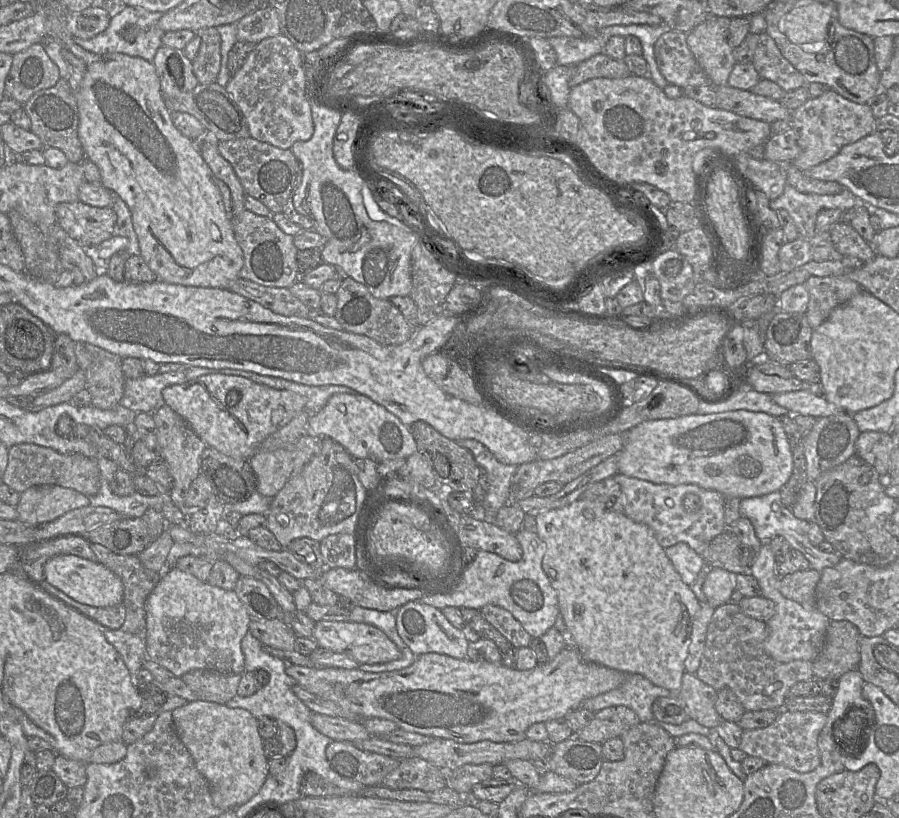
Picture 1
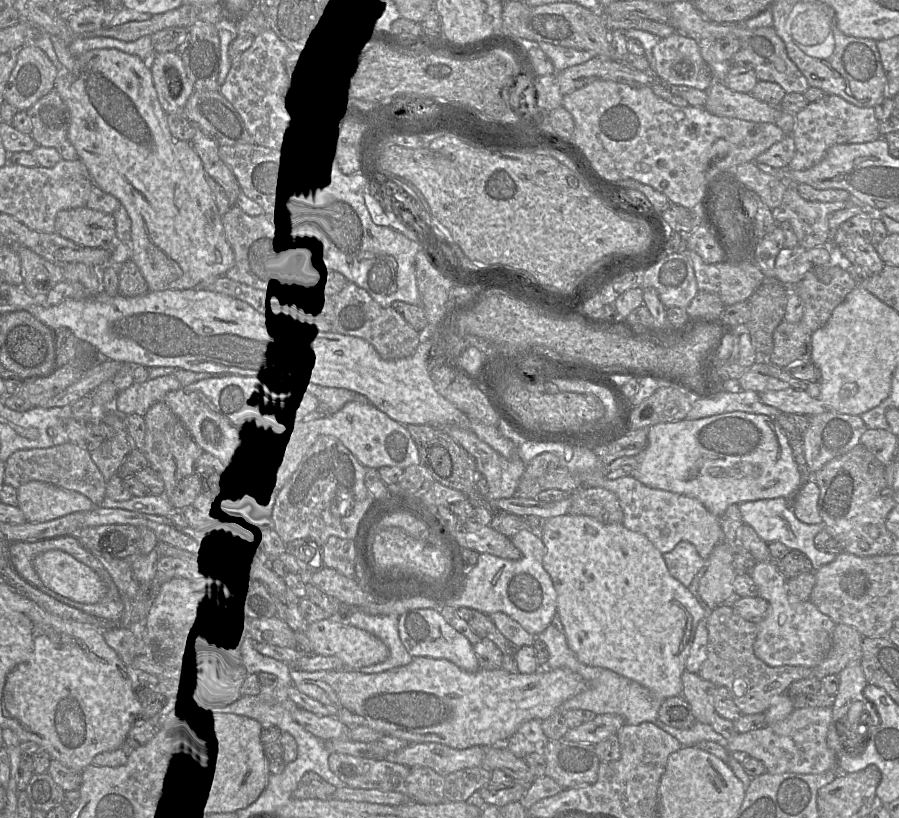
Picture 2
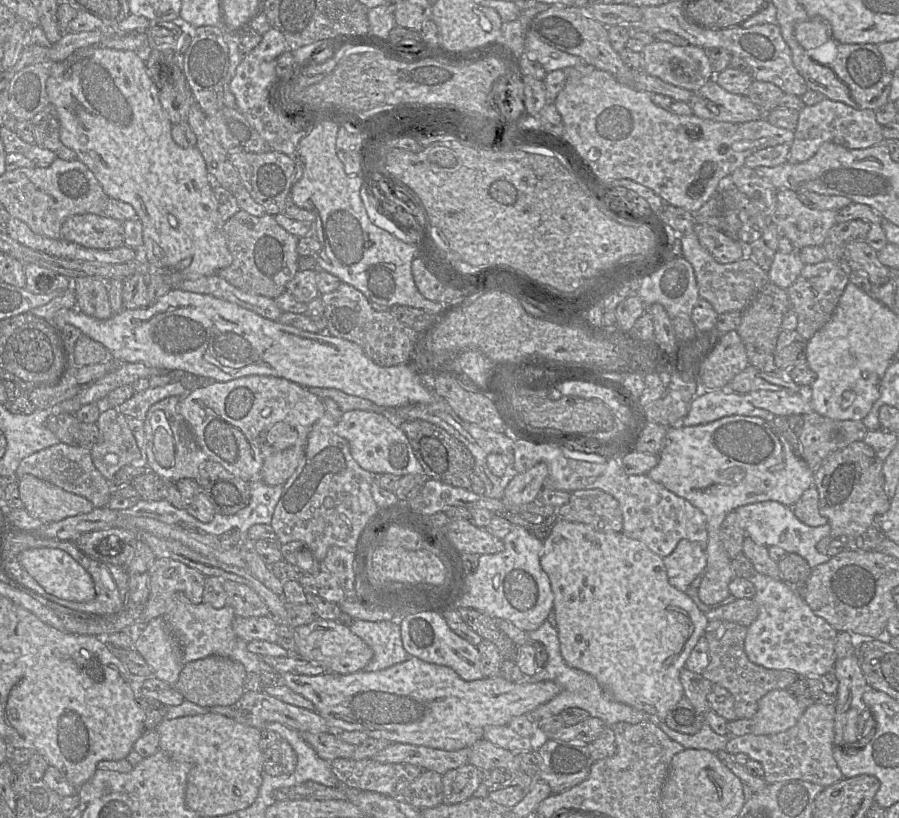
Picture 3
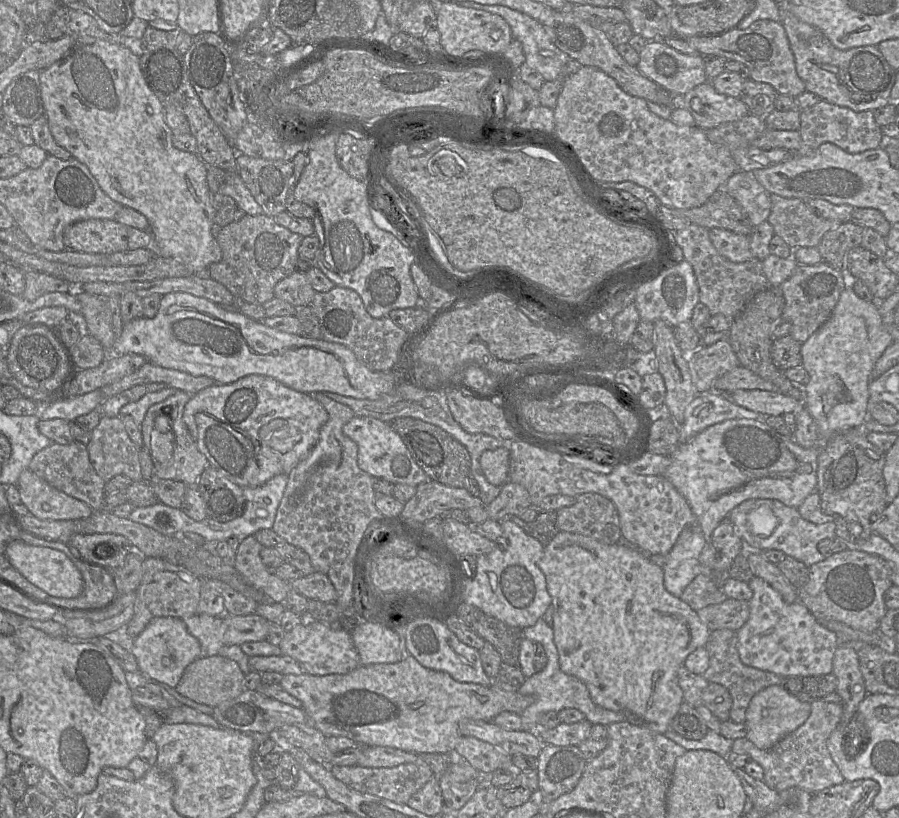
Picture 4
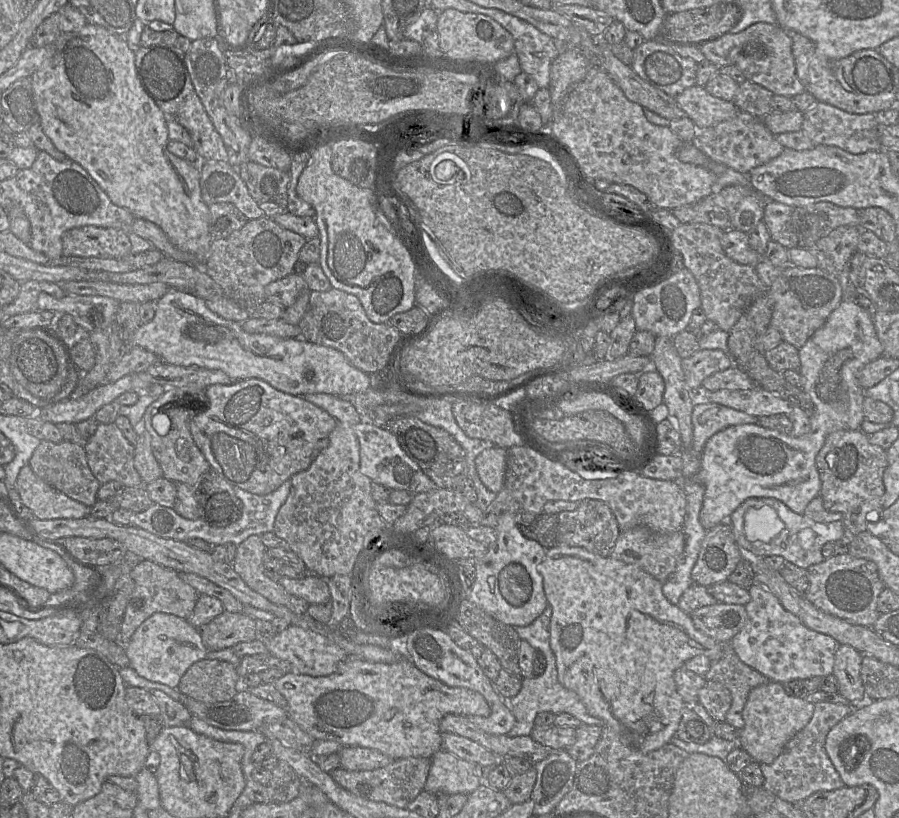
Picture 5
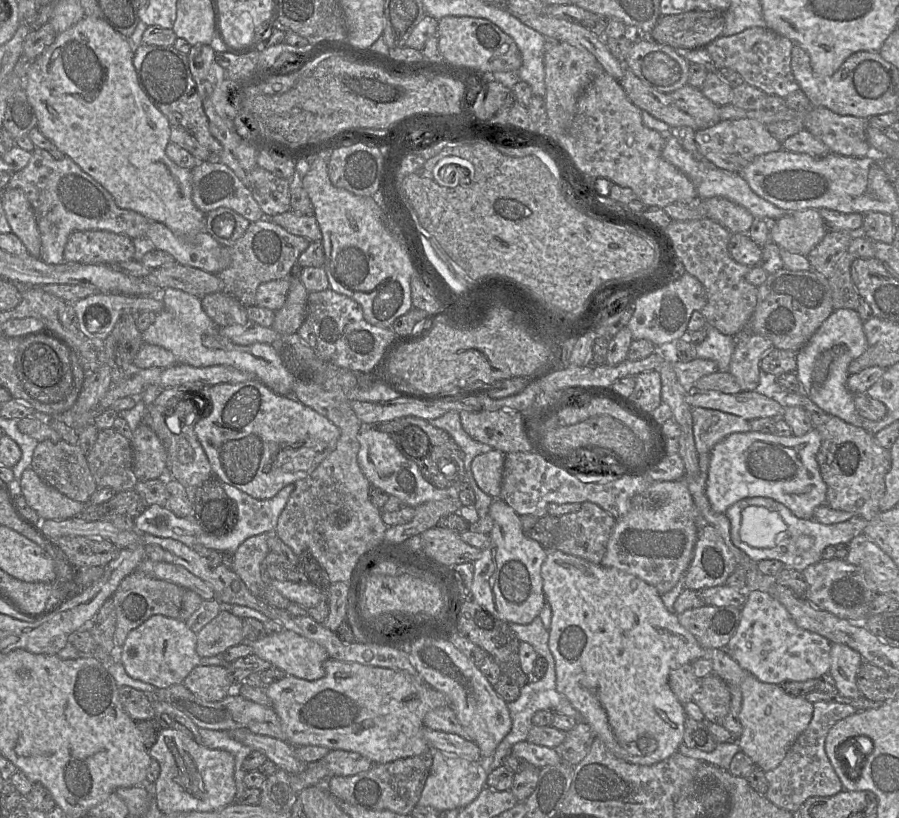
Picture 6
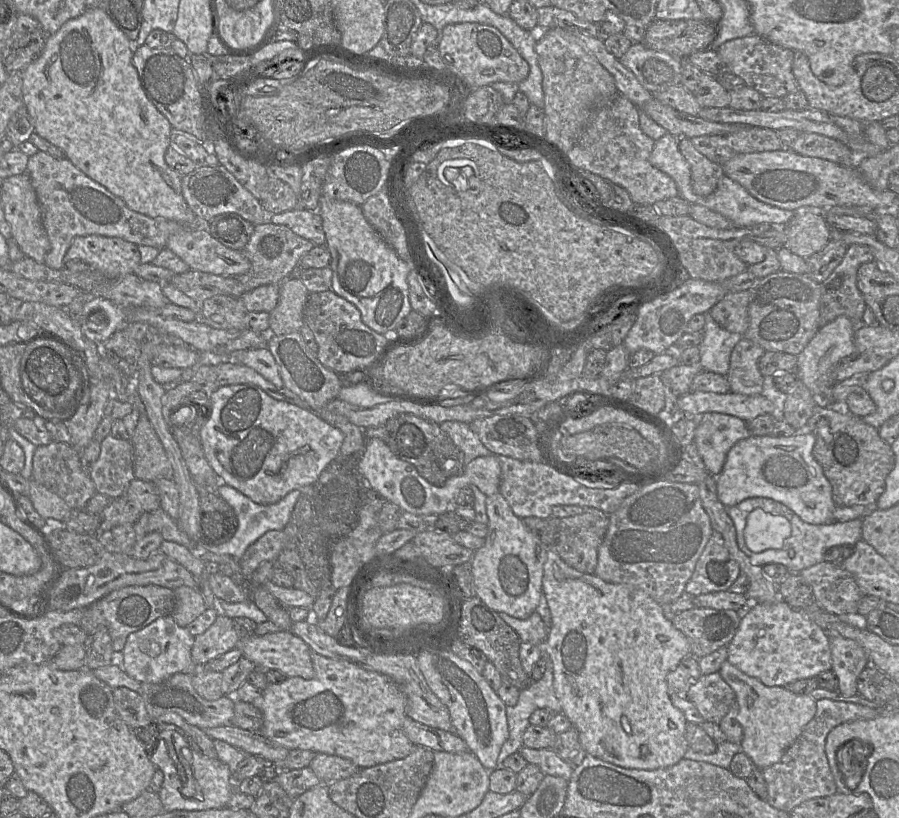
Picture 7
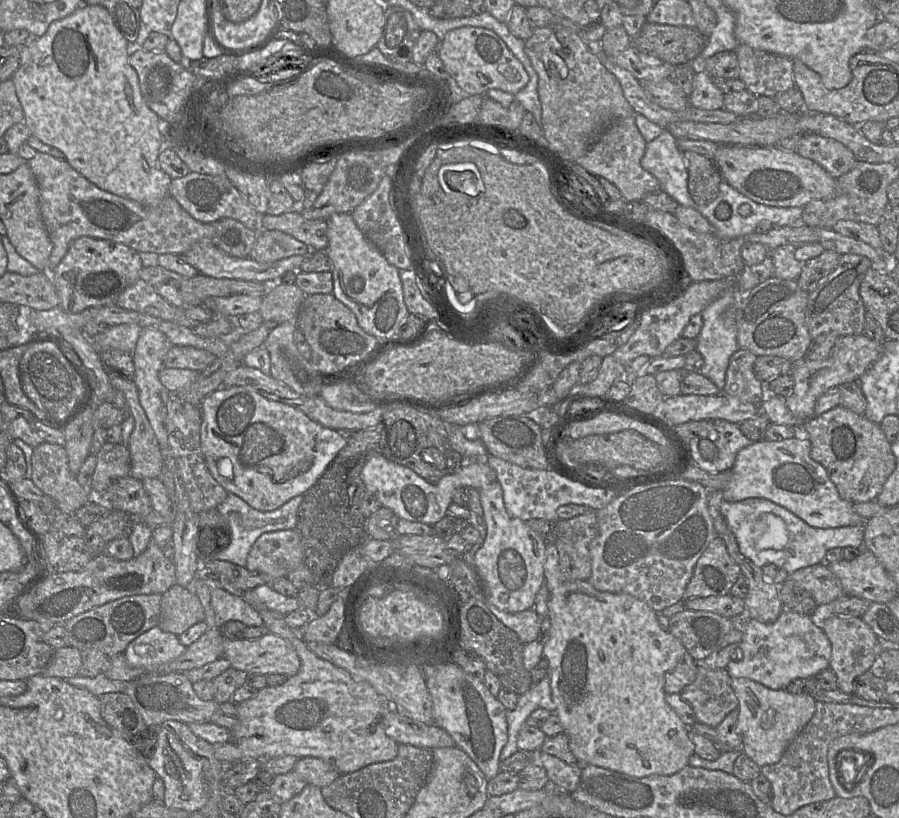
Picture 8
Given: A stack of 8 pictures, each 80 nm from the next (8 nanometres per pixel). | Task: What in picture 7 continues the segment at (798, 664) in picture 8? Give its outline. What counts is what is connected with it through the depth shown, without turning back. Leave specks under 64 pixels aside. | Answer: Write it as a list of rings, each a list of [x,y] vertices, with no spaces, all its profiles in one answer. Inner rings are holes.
[[[778,599],[773,603],[751,603],[741,614],[740,625],[727,645],[727,661],[748,676],[759,679],[765,686],[785,686],[800,679],[812,678],[831,670],[831,649],[828,634],[803,611],[791,608]]]

